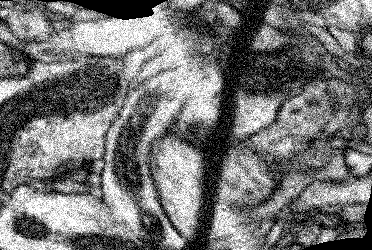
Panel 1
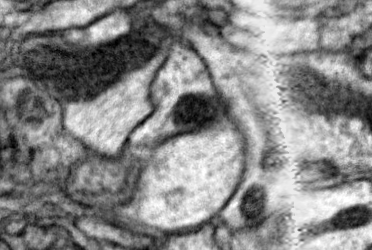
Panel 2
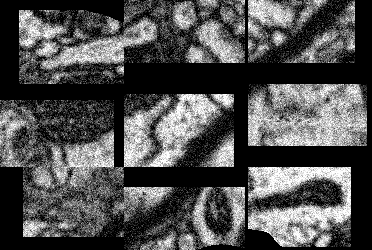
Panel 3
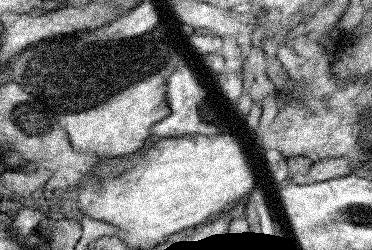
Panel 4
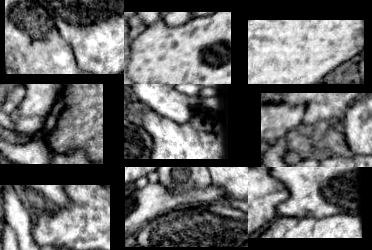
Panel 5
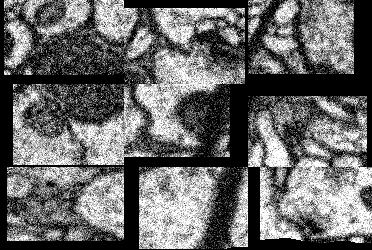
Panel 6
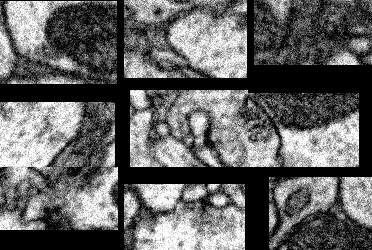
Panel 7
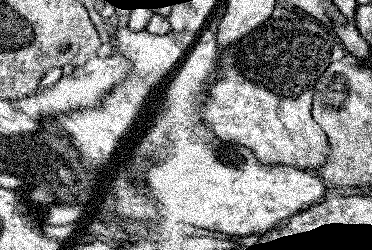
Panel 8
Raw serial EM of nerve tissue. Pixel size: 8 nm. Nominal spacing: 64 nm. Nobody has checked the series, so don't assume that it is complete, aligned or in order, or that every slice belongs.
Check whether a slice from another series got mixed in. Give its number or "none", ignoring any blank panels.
none

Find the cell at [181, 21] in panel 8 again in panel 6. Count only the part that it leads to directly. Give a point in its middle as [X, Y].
[204, 28]

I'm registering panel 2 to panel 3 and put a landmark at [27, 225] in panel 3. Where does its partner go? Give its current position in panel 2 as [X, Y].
[9, 223]

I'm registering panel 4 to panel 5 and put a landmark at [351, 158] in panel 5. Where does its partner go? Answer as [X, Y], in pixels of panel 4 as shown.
[81, 221]

